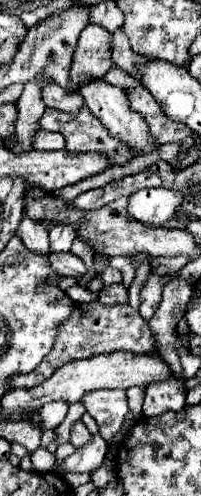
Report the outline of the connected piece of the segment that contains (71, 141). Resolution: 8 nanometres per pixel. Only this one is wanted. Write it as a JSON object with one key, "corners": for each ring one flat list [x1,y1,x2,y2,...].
{"corners":[[85,105,77,115,63,113,57,109,47,109,45,115,41,117,41,127,47,131,63,133,67,141,67,151,77,151,77,153,101,151,103,155,109,155,113,163,127,163,135,157,133,151,125,147,125,143,113,139,105,131,99,119,93,117]]}

